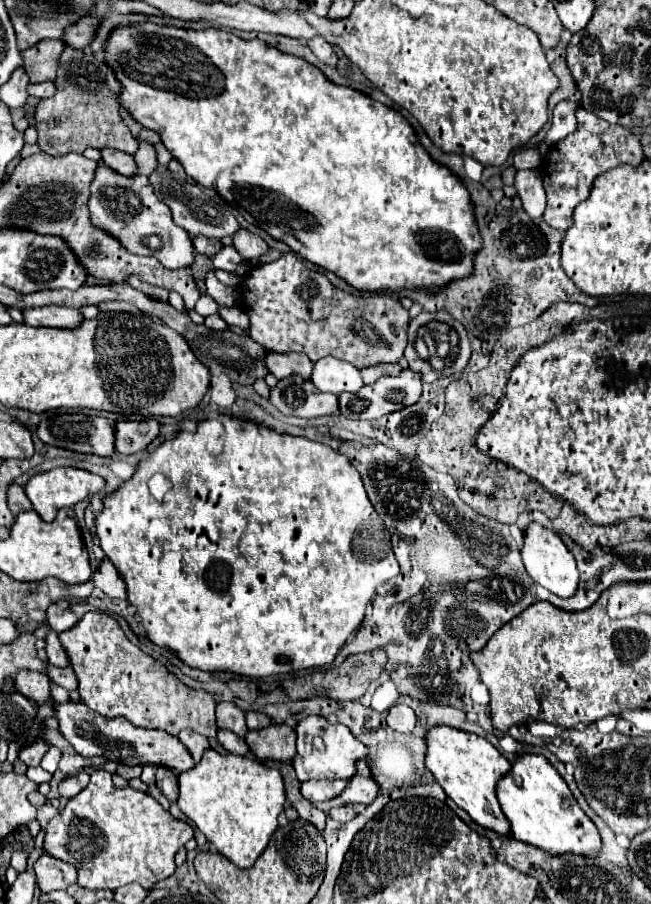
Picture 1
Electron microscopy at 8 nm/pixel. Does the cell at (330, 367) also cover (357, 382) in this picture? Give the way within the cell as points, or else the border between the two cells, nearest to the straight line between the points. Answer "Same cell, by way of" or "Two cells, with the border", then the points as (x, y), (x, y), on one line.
Same cell, by way of (344, 376)

